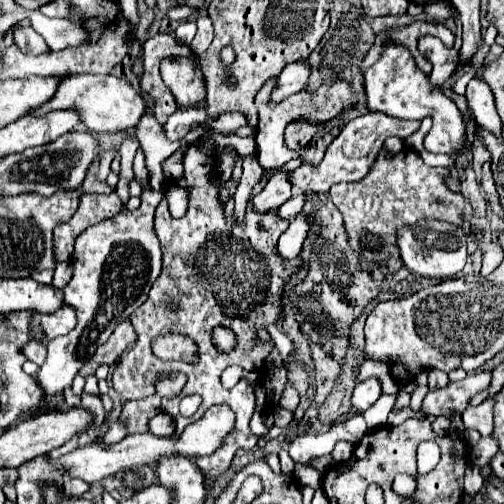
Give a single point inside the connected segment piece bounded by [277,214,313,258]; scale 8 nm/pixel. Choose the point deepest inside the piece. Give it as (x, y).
(289, 244)

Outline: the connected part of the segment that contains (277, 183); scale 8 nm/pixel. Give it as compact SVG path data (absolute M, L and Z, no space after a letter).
M279 172L265 184L265 188L259 194L255 194L251 198L251 206L257 214L267 214L267 212L279 208L291 196L293 196L293 192L291 192L291 184L287 180L287 172Z

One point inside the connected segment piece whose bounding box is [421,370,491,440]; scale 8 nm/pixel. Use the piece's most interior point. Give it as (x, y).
(451, 401)

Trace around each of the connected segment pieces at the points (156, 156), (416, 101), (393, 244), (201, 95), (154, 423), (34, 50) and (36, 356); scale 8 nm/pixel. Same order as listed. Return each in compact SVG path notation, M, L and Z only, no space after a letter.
M147 114L147 118L143 118L143 122L139 122L139 130L135 130L135 132L137 132L141 148L145 152L145 164L147 164L147 170L151 174L151 186L153 186L153 190L163 192L167 188L167 178L161 170L161 162L169 154L173 154L183 142L191 142L193 138L197 138L205 130L191 130L183 140L169 142L165 138L163 126L151 114Z
M387 46L383 58L379 58L375 66L371 66L369 74L365 74L365 96L369 96L369 112L383 112L389 116L395 114L397 118L425 118L427 114L431 114L433 130L425 136L425 150L433 154L463 154L469 150L465 122L459 108L441 90L429 86L429 78L417 68L415 60L411 58L411 52L403 50L403 46Z
M381 148L369 174L359 182L337 184L329 190L333 204L343 216L347 244L361 254L373 268L387 268L389 260L397 260L397 232L403 226L417 226L419 220L445 220L455 226L471 222L473 208L461 192L451 192L447 188L447 168L431 168L421 156L403 148L397 154Z
M165 58L161 62L161 78L175 96L179 108L191 108L207 98L205 76L199 58Z
M159 412L151 422L149 422L149 432L155 432L157 436L167 436L175 432L175 420L171 414Z
M15 26L15 42L25 54L43 54L49 50L45 40L31 26Z
M27 342L25 348L23 348L23 354L25 354L27 360L35 362L37 366L41 366L45 362L47 348L45 348L45 344L39 344L39 342Z

